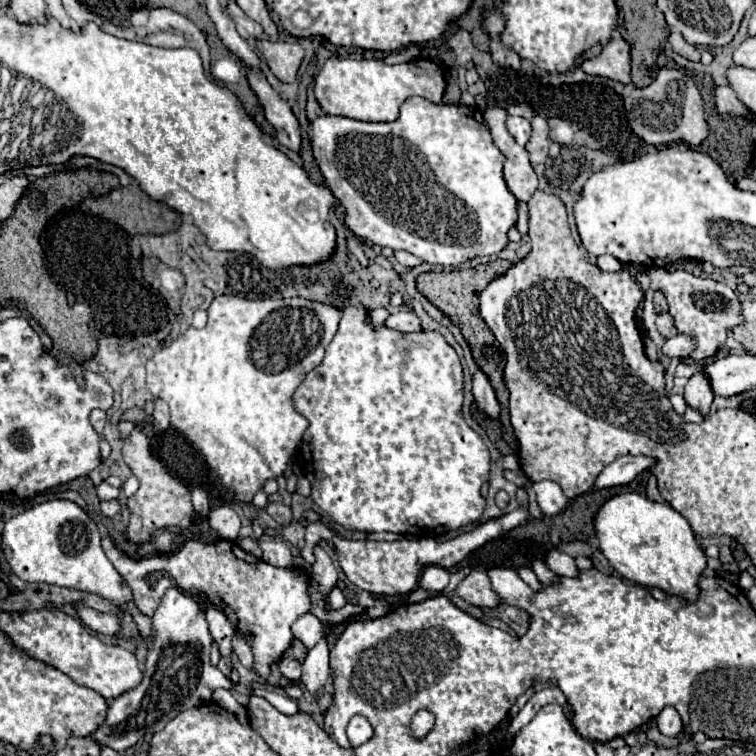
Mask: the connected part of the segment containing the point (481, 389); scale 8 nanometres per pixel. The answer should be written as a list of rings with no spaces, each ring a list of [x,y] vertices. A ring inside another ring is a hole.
[[[476,370],[474,374],[474,382],[472,382],[472,394],[478,402],[478,408],[490,416],[490,418],[498,418],[500,414],[500,404],[496,398],[496,392],[488,380],[488,376],[482,370]]]

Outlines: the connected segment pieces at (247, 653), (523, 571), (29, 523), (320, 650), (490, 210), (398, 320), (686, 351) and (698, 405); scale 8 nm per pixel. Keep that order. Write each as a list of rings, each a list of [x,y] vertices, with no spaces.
[[[236,633],[232,639],[232,646],[240,662],[248,669],[252,669],[254,659],[249,643],[241,635]]]
[[[520,568],[518,570],[518,574],[520,574],[520,578],[534,590],[534,592],[540,592],[542,590],[542,586],[540,586],[540,580],[536,578],[536,574],[530,570],[530,568]]]
[[[48,500],[8,518],[2,532],[2,552],[12,572],[26,582],[46,582],[80,592],[92,592],[112,600],[120,608],[128,606],[136,618],[140,634],[150,638],[152,620],[140,614],[132,604],[130,588],[124,586],[122,576],[102,552],[102,536],[96,522],[78,504],[70,500]]]
[[[326,634],[322,636],[322,640],[310,648],[304,664],[302,664],[302,678],[300,682],[304,684],[306,690],[310,690],[312,694],[320,696],[320,690],[324,688],[328,676],[330,676],[330,666],[328,666],[328,658],[326,658],[328,646],[326,646]]]
[[[412,96],[410,100],[406,100],[402,104],[400,118],[394,122],[376,122],[374,124],[374,122],[360,122],[360,120],[352,120],[352,118],[344,118],[344,116],[322,114],[310,122],[310,128],[312,128],[314,160],[318,162],[318,166],[322,170],[326,186],[332,190],[332,194],[338,198],[338,202],[346,210],[346,226],[360,240],[370,240],[372,244],[388,246],[392,250],[406,250],[406,252],[422,258],[424,262],[438,264],[438,266],[460,266],[466,260],[472,260],[476,256],[494,256],[506,248],[508,230],[518,220],[518,200],[510,192],[510,188],[502,176],[502,164],[504,164],[506,156],[494,144],[480,108],[464,106],[464,104],[434,104],[422,96]]]
[[[398,310],[398,312],[392,312],[390,318],[388,318],[384,324],[386,324],[388,328],[400,330],[400,332],[418,332],[418,330],[422,330],[420,318],[418,318],[412,310]]]
[[[676,334],[676,336],[668,338],[662,348],[662,352],[670,358],[688,358],[692,350],[694,350],[694,340],[684,334]]]
[[[698,370],[686,384],[684,398],[686,398],[688,406],[700,410],[704,416],[710,412],[710,404],[714,400],[714,390],[710,388],[710,378],[702,370]]]

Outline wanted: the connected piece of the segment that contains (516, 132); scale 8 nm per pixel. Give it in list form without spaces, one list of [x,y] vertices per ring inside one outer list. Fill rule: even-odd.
[[[508,116],[506,128],[508,128],[508,132],[512,134],[512,138],[514,138],[520,146],[524,146],[526,140],[530,140],[530,122],[528,122],[526,118]]]

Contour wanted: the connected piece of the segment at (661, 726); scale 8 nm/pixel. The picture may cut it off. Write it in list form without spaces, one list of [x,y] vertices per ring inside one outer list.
[[[672,706],[664,708],[664,710],[656,716],[656,726],[658,726],[658,730],[660,730],[662,734],[672,736],[672,738],[682,732],[682,720],[680,720],[678,712],[676,712]]]

